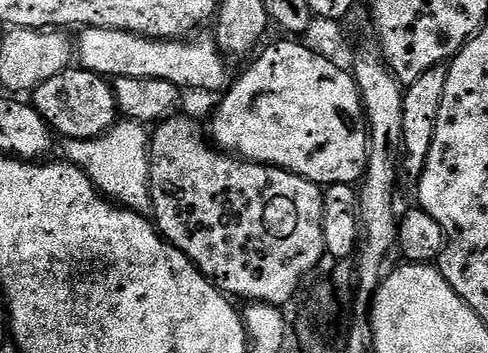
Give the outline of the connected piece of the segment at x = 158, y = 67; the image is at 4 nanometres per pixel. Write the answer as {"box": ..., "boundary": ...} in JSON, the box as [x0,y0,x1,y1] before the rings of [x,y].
{"box":[78,26,230,91],"boundary":[[[90,26],[79,31],[78,62],[81,67],[95,74],[103,74],[109,80],[122,76],[166,80],[177,88],[189,86],[192,90],[227,91],[230,85],[228,70],[224,67],[226,58],[220,53],[211,37],[193,37],[191,40],[161,40],[144,38],[114,28]]]}

